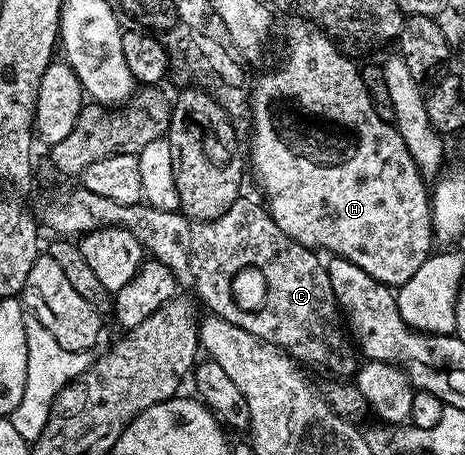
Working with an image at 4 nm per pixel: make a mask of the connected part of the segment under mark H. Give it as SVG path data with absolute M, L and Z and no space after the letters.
M295 19L284 29L284 41L288 44L288 50L284 53L284 62L277 69L264 73L256 81L256 86L250 89L250 118L252 117L252 161L250 157L250 173L256 176L260 189L264 192L263 204L268 214L278 223L278 227L285 235L296 241L299 245L305 245L307 249L321 251L329 249L328 253L348 260L352 264L366 271L367 275L381 281L389 287L399 287L426 263L426 259L434 249L434 234L432 232L432 202L430 189L425 178L420 176L418 167L402 139L402 135L396 130L395 124L382 120L373 105L373 94L363 83L361 70L346 54L341 46L333 38L329 37L323 29L312 24L307 19Z

